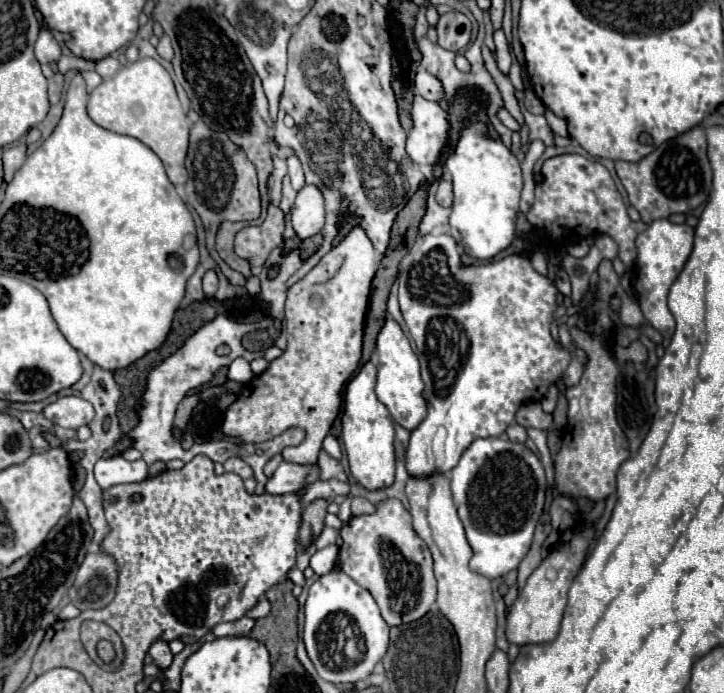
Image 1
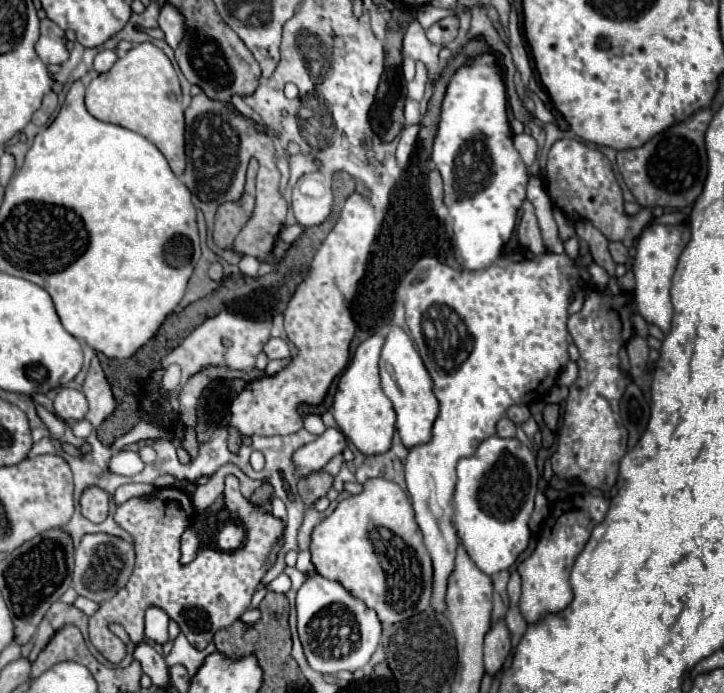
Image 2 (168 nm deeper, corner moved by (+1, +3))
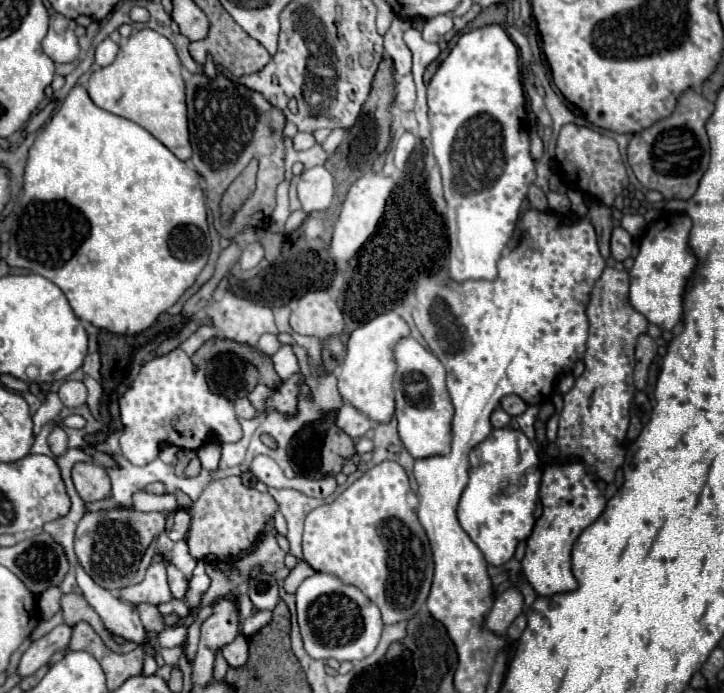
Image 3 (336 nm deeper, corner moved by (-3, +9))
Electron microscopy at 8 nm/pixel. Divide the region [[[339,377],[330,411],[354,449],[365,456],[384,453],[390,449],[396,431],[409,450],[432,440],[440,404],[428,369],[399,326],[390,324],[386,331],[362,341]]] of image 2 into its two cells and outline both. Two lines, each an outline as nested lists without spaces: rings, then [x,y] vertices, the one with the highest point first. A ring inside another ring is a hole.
[[[390,324],[384,334],[385,342],[379,359],[381,385],[396,413],[395,430],[404,447],[410,450],[432,440],[432,429],[438,418],[440,404],[433,390],[430,373],[410,337],[395,324]]]
[[[384,332],[374,333],[362,341],[349,358],[348,366],[339,374],[338,389],[330,411],[340,432],[350,445],[365,456],[379,455],[390,449],[393,433],[396,432],[396,413],[390,399],[384,394],[379,371],[379,359],[384,346]]]

